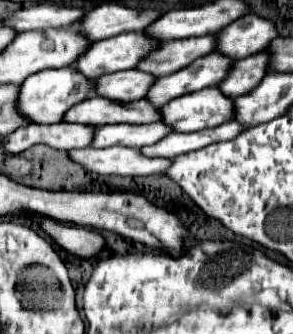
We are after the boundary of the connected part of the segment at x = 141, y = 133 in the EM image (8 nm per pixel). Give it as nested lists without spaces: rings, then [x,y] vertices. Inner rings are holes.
[[[162,122],[154,124],[114,124],[114,126],[98,126],[94,130],[94,138],[90,142],[92,148],[108,148],[108,146],[130,146],[130,148],[142,148],[148,144],[156,144],[166,134],[170,134],[170,128]]]

